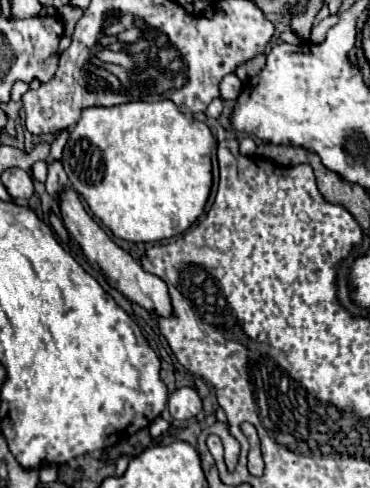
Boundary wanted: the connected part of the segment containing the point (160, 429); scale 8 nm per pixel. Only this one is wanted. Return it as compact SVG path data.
M160 416L160 417L157 417L149 425L149 432L150 432L150 435L155 439L165 434L169 429L169 427L170 427L170 424Z

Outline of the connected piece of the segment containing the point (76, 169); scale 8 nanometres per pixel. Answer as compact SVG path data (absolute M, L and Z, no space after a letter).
M132 101L116 107L82 109L82 117L64 145L62 165L74 191L116 237L132 243L150 243L186 231L202 215L212 189L212 145L210 129L180 113L172 101Z

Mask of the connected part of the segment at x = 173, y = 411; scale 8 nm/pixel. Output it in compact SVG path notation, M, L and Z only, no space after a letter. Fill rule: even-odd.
M182 387L176 389L170 399L168 399L168 411L172 415L172 419L190 419L196 417L202 409L202 399L198 397L198 393L192 387Z

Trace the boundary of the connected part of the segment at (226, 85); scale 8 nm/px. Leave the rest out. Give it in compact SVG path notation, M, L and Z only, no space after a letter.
M230 73L220 83L220 97L222 99L236 99L242 91L242 81L236 77L236 73Z

